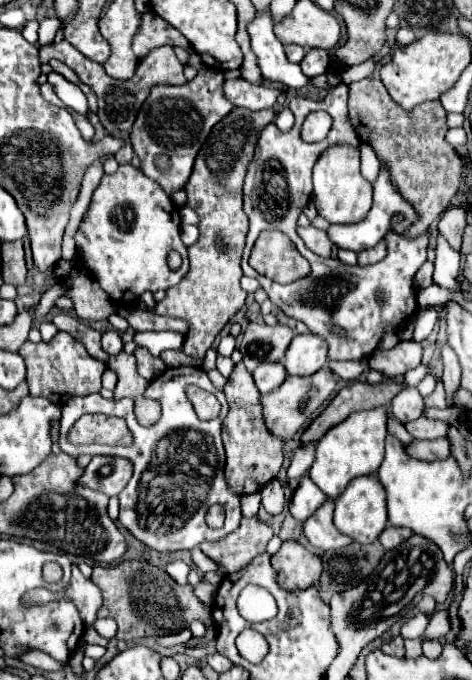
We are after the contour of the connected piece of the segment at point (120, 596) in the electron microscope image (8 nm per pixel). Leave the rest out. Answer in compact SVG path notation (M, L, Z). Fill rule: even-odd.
M125 560L117 566L95 566L91 580L103 594L99 618L113 618L117 622L119 640L133 642L143 636L177 634L189 628L193 620L201 620L205 626L213 626L211 608L193 594L193 586L177 584L163 568L151 562Z

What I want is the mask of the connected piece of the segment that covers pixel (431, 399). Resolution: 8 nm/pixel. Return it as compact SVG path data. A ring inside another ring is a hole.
M437 380L437 386L435 386L433 394L429 394L425 398L425 404L427 406L435 406L435 408L447 408L449 406L449 402L445 398L445 388L443 388L443 382L441 380Z

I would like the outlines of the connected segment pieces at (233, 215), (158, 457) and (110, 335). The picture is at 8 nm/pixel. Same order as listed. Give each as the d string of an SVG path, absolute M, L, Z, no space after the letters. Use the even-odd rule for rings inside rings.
M233 110L225 120L213 128L209 134L209 140L205 142L205 148L197 154L193 174L189 178L189 184L185 186L187 190L187 206L197 212L201 218L199 222L199 242L189 248L189 272L181 280L181 284L173 286L167 290L167 296L157 302L155 314L161 316L171 316L171 318L183 318L189 322L189 332L187 332L187 342L183 344L183 352L195 358L203 358L205 352L211 348L213 340L217 334L223 330L223 326L245 306L247 292L239 286L239 280L243 276L241 272L241 254L245 248L245 238L249 230L249 220L243 212L243 180L247 174L247 166L253 158L255 146L257 146L257 136L259 132L273 120L273 110L261 110L261 112L249 112L249 110Z
M167 368L161 376L157 376L145 390L145 398L153 398L159 400L163 406L163 416L161 420L151 426L151 428L143 428L137 418L133 416L133 400L105 400L101 394L89 394L89 396L77 396L73 400L69 400L69 404L63 406L63 416L61 416L61 448L71 454L71 456L81 456L81 454L113 454L113 456L125 456L133 462L135 470L131 480L127 482L127 486L123 488L123 492L119 494L119 502L121 502L121 510L119 510L119 520L121 524L135 536L139 538L143 544L147 544L153 550L159 552L177 552L177 550L189 550L197 544L201 544L201 540L219 540L221 536L227 536L227 532L233 532L233 528L237 528L237 524L241 522L241 508L239 508L239 496L233 494L225 482L225 450L223 450L223 442L221 442L221 422L229 410L229 404L225 400L225 394L221 390L217 390L207 372L205 370L197 370L197 368ZM195 384L199 388L205 388L209 392L215 392L217 400L221 402L221 414L215 420L209 422L201 422L191 406L191 402L185 396L185 386ZM83 414L119 414L119 418L123 418L133 434L133 444L131 446L107 446L107 444L71 444L67 440L67 434L71 430L71 426L83 416ZM213 504L221 504L225 508L225 526L221 530L213 530L205 524L205 514Z
M109 330L109 332L103 332L103 338L101 338L101 346L107 354L115 356L123 350L123 342L121 342L121 336L115 332L115 330Z

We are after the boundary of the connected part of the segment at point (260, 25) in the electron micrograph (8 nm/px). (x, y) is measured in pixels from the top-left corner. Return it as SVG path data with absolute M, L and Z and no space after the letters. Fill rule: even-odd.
M265 12L265 16L255 16L255 20L249 24L249 34L251 48L259 58L259 68L265 80L281 82L293 90L311 86L311 80L301 72L301 66L287 60L283 44L273 34L269 12Z

